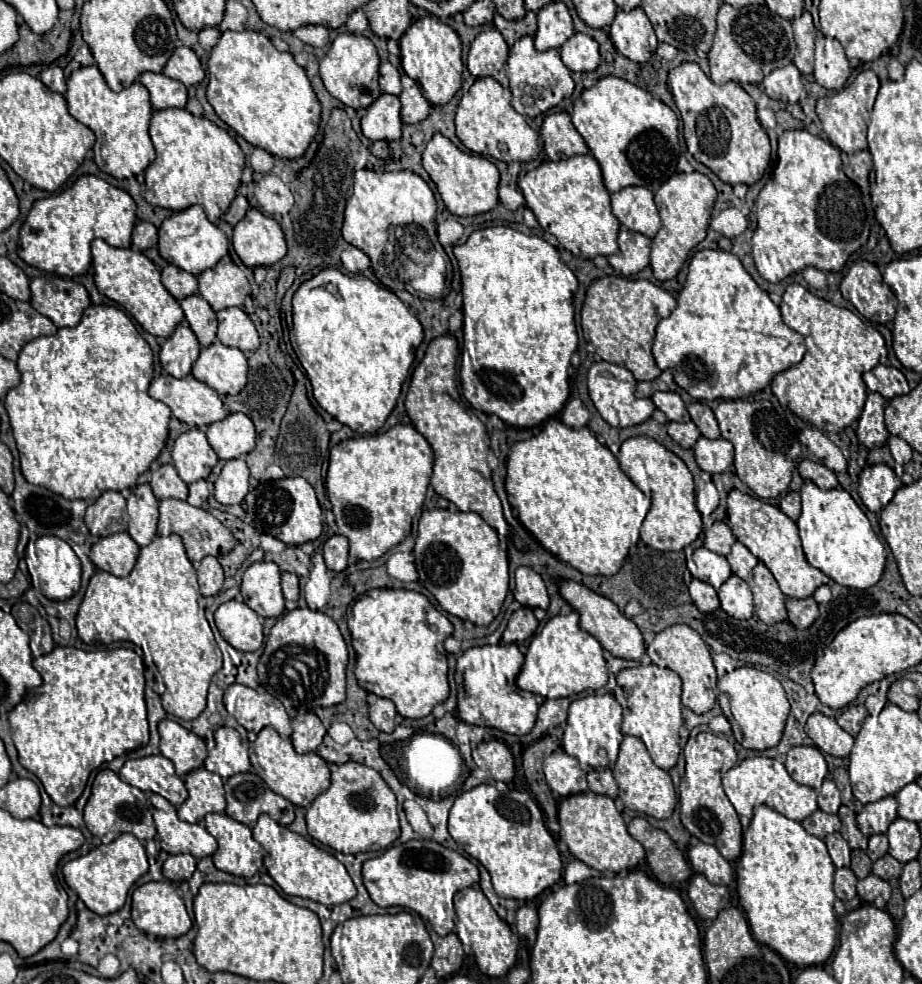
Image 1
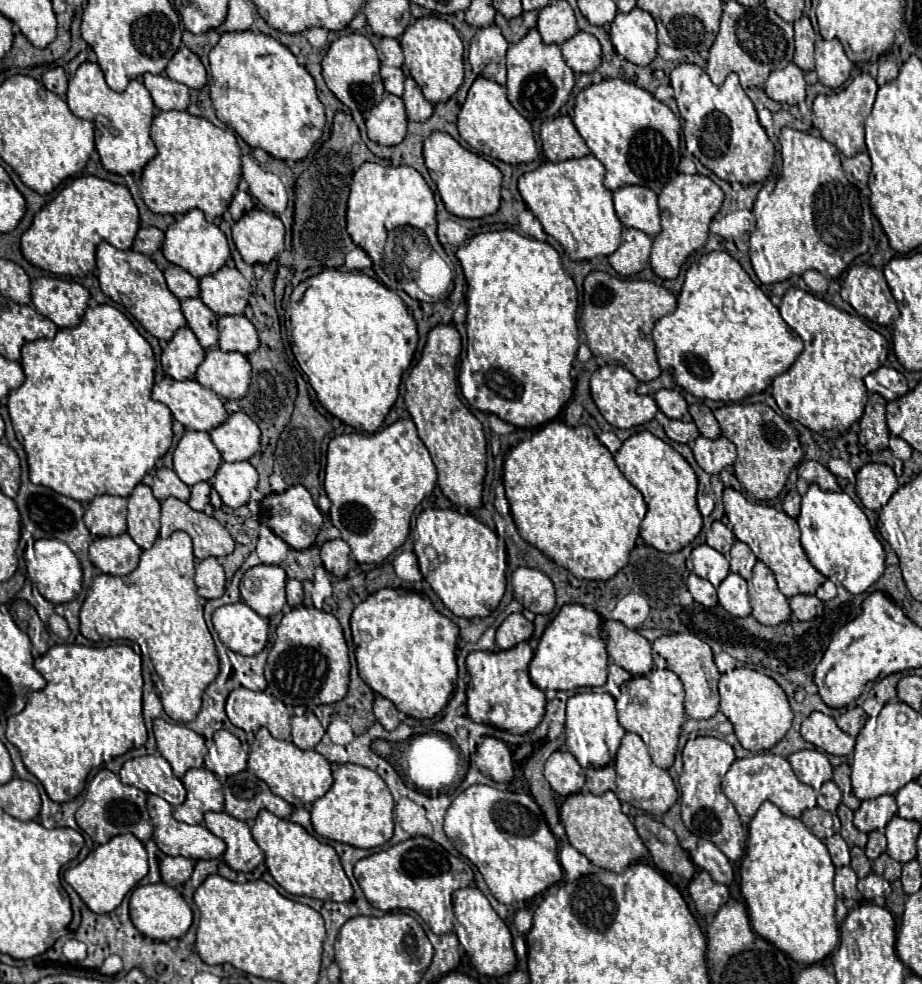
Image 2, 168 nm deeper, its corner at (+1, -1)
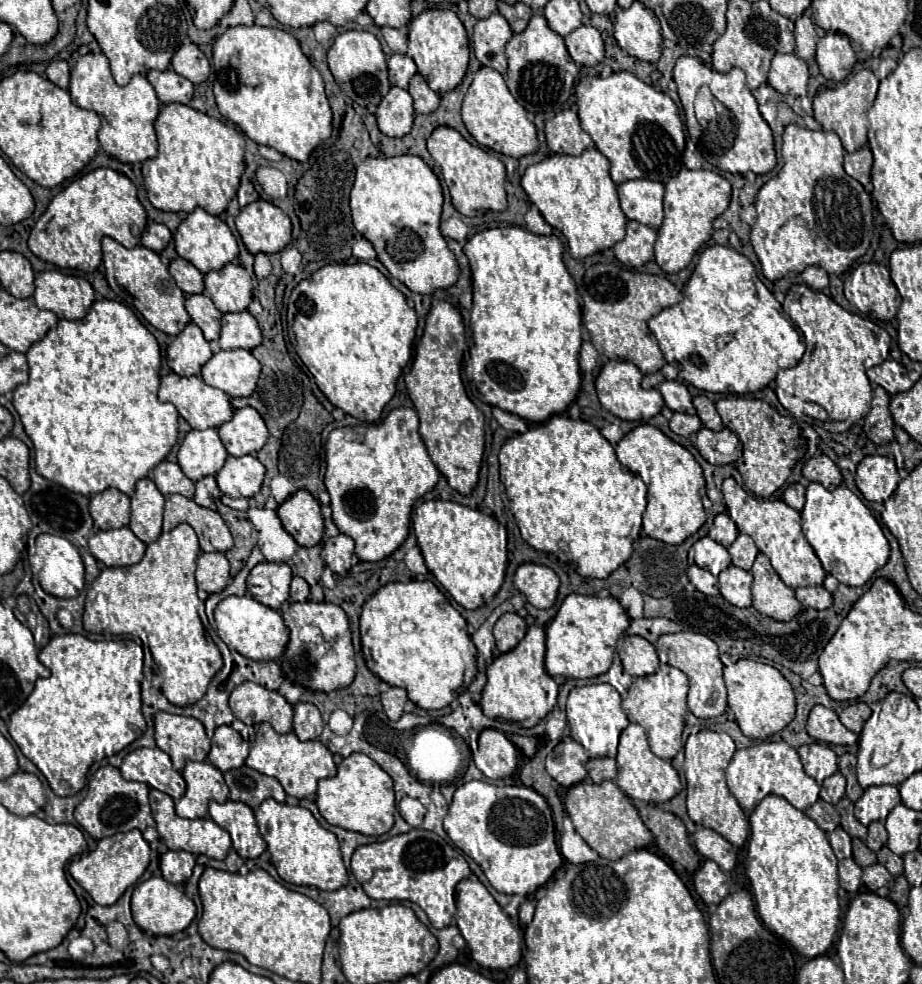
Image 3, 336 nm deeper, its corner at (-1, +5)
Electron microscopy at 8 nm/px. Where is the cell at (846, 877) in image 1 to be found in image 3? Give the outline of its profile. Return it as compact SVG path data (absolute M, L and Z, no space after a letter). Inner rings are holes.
M853 859L839 861L839 885L849 895L859 893L859 889L861 889L861 875L863 875L863 869Z

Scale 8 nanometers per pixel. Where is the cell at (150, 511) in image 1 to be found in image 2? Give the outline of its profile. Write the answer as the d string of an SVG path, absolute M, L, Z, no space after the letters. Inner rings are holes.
M143 483L129 495L127 533L141 549L149 549L159 537L159 501Z

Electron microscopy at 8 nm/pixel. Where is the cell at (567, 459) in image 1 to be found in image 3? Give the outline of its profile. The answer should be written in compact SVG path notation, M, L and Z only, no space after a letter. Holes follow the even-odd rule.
M553 415L549 421L535 425L521 435L509 437L503 443L498 459L501 481L509 497L508 507L517 521L523 541L533 549L557 555L559 548L563 552L569 550L565 559L573 563L577 573L597 579L605 579L631 557L633 541L641 533L641 515L647 505L647 487L639 475L617 461L611 443L599 433L597 427L589 425L587 421L569 419L568 415Z

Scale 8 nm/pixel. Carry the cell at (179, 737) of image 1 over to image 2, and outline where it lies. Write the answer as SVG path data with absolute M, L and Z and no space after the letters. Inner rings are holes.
M163 719L153 721L155 739L159 753L171 763L173 773L181 779L189 769L203 767L203 759L207 755L205 741L201 735L191 731L185 725L167 723Z

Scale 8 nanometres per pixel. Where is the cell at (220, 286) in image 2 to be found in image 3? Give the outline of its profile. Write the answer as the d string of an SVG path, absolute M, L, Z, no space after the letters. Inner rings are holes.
M235 263L205 275L205 291L221 313L245 311L253 299L253 287L255 283L245 267Z

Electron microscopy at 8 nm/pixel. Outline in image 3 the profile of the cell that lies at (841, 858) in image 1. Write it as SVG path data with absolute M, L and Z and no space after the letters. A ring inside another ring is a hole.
M837 827L835 831L829 833L829 841L831 841L831 847L833 847L837 859L851 857L851 837L841 827Z

